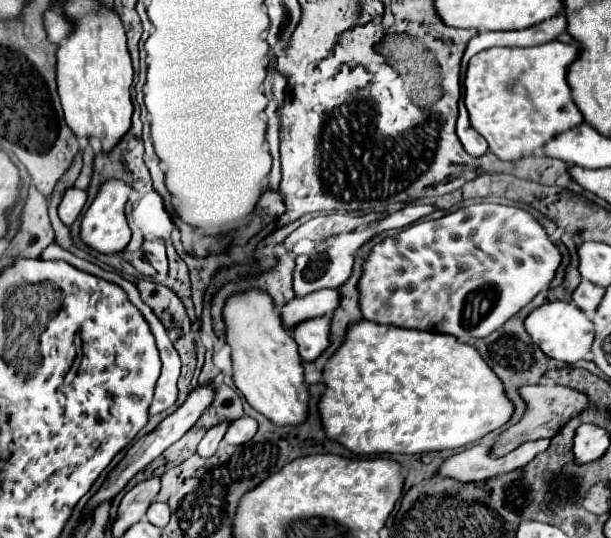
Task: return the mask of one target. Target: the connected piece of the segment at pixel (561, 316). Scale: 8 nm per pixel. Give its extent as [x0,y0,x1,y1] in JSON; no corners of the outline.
[526,301,594,365]

